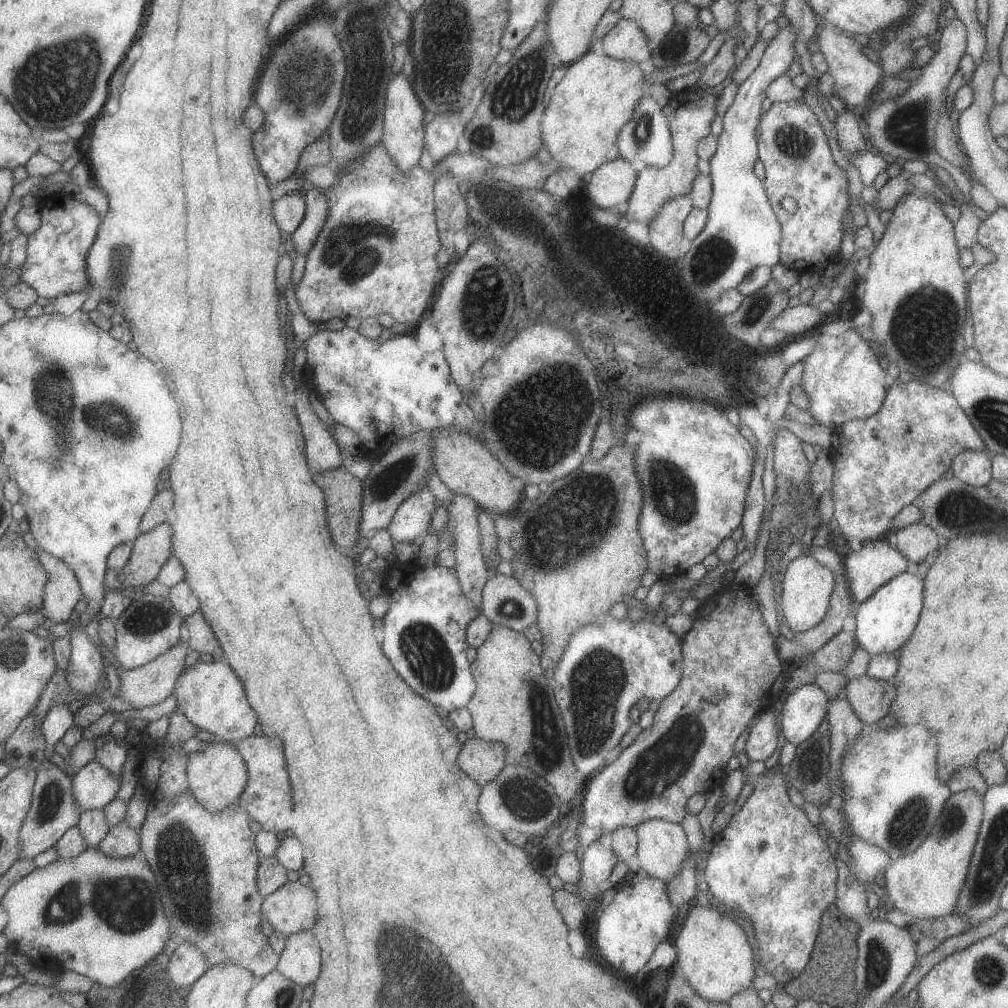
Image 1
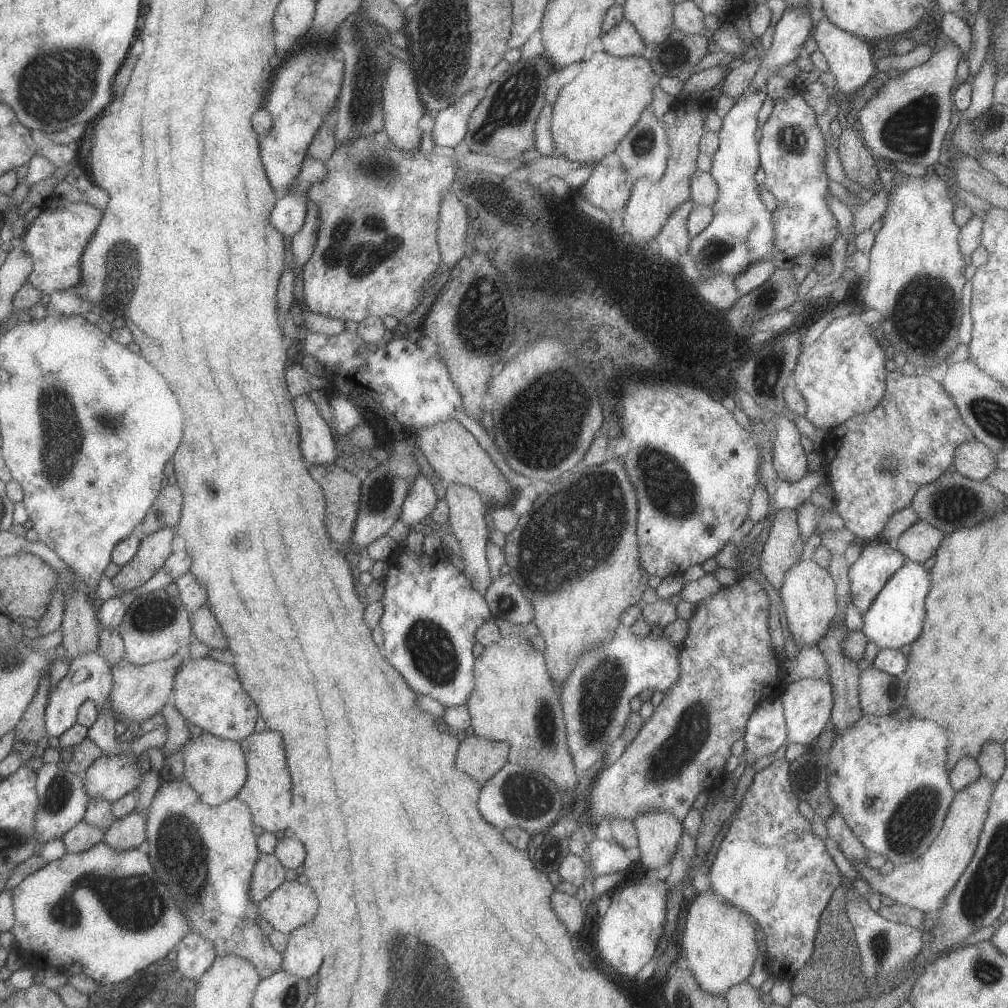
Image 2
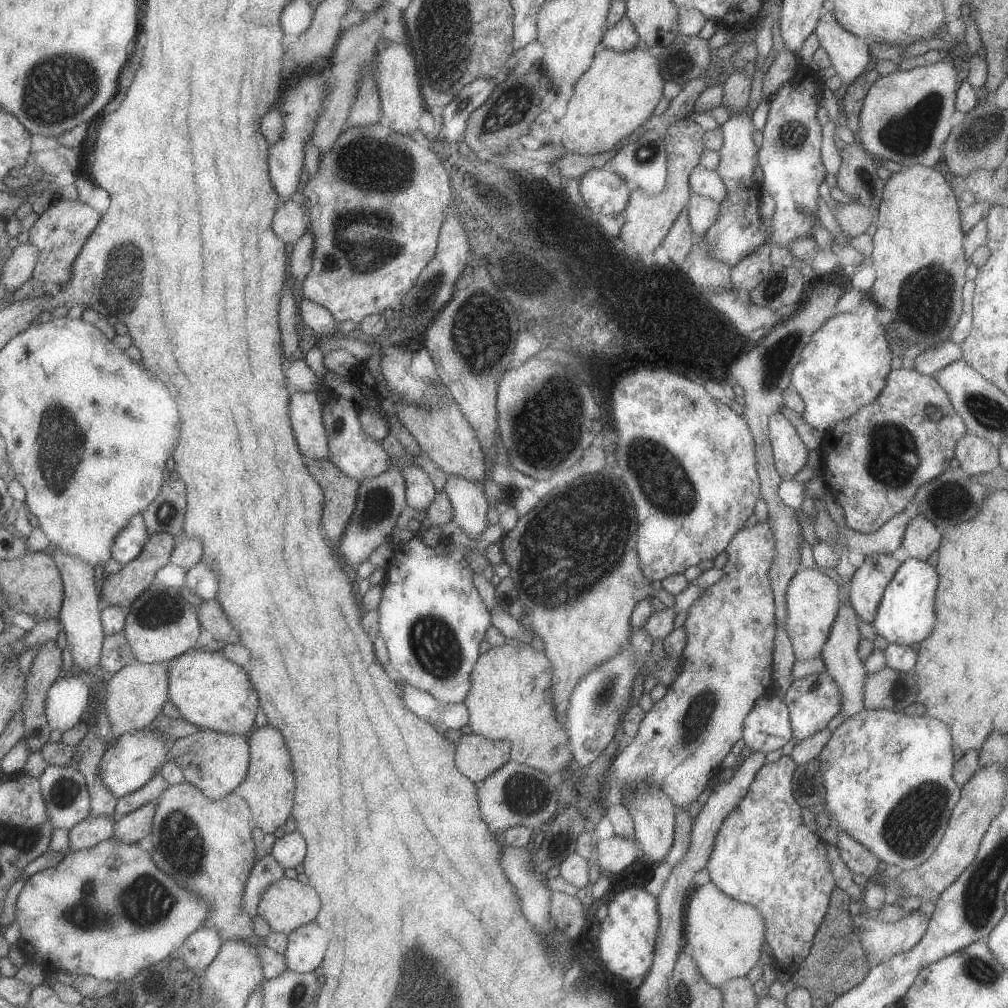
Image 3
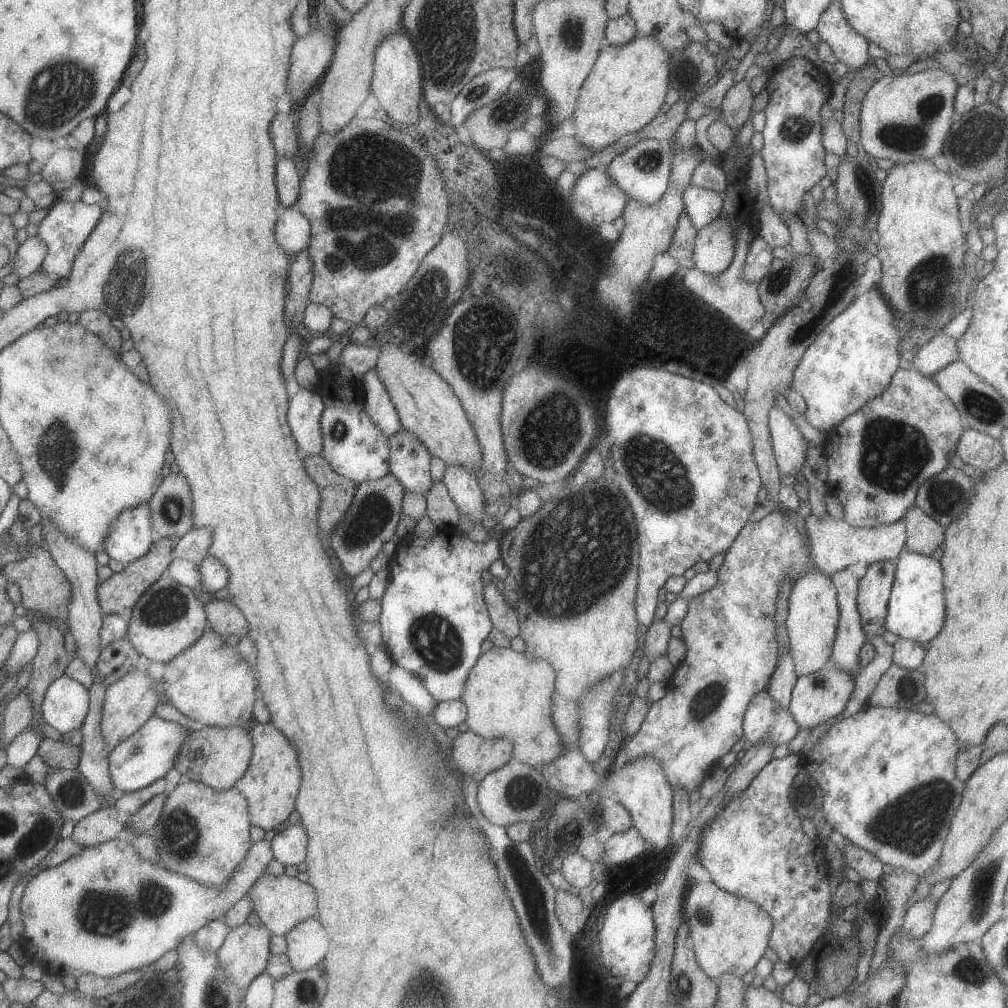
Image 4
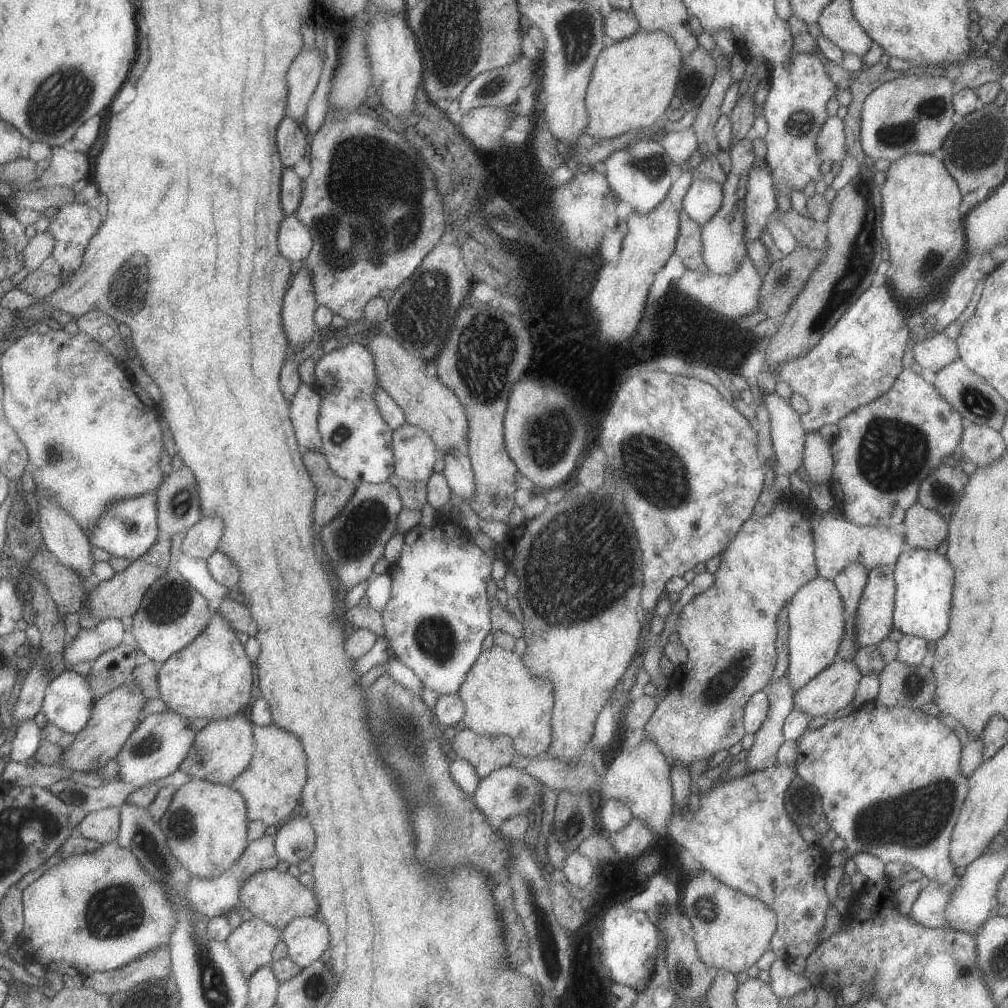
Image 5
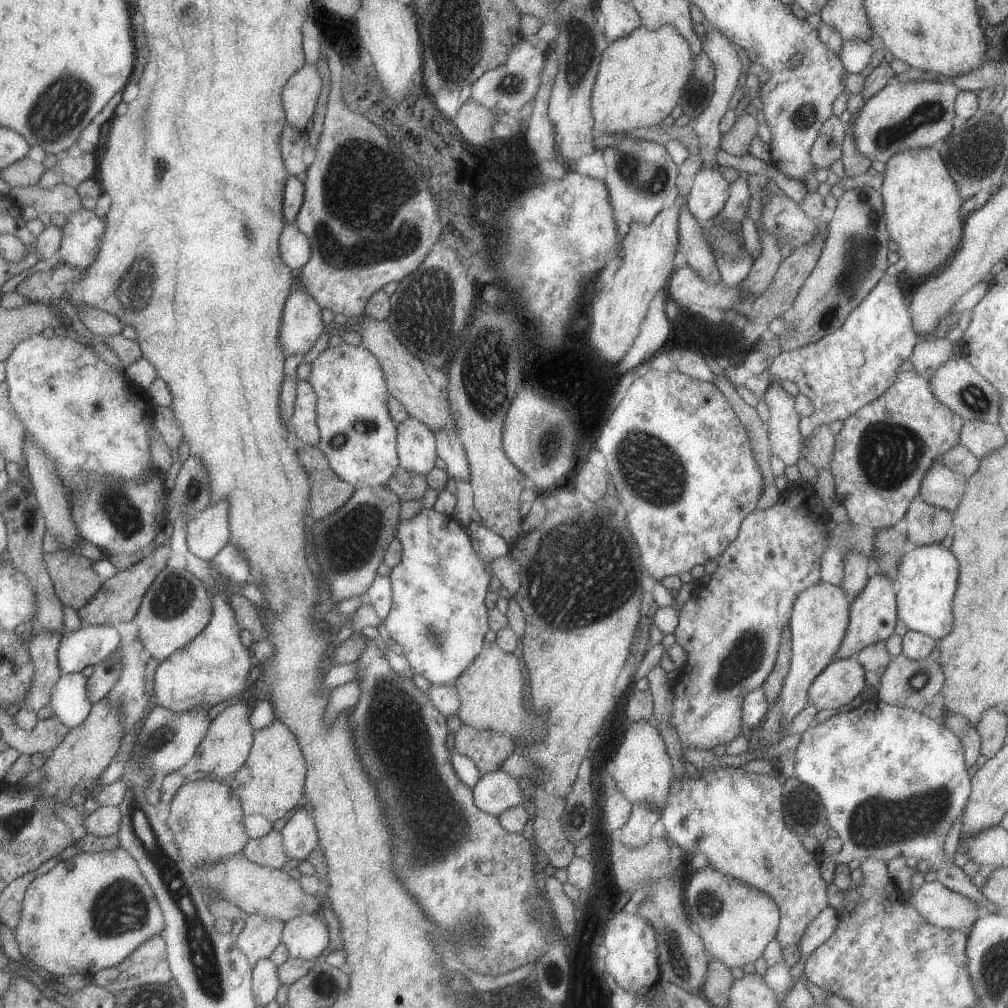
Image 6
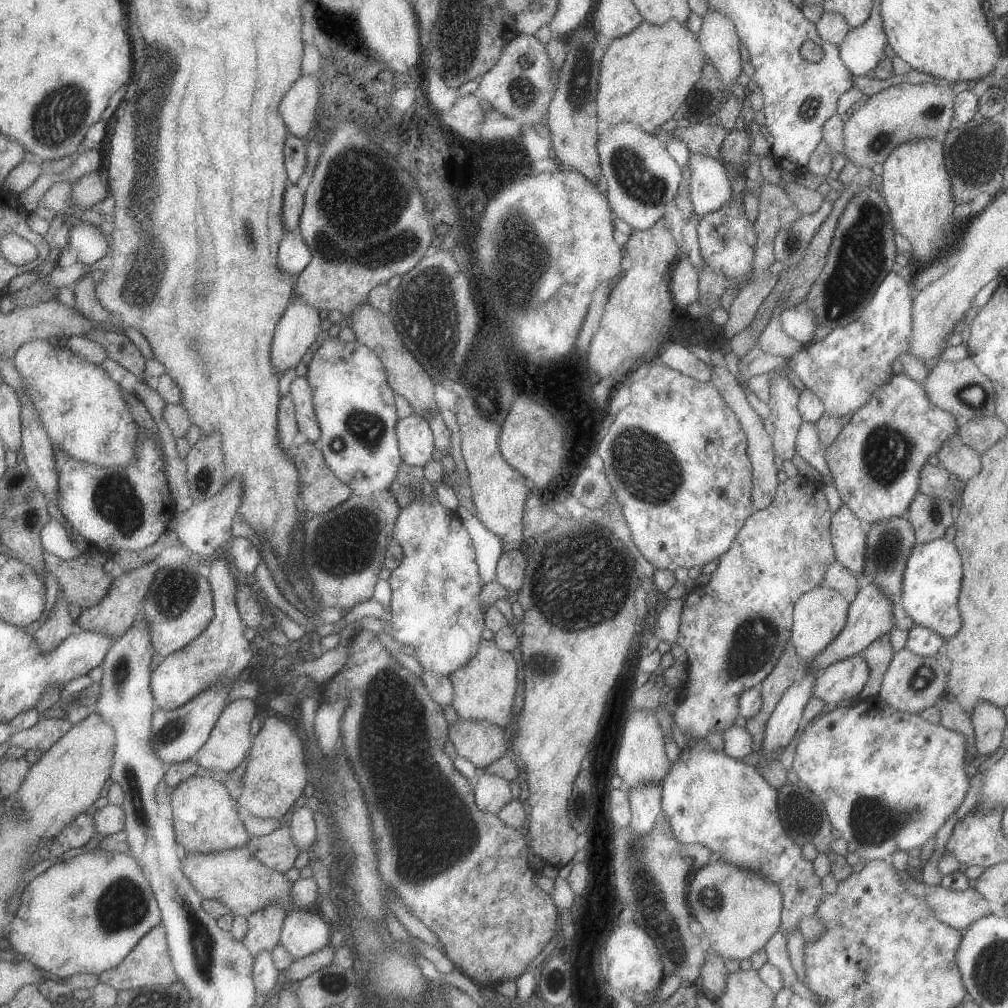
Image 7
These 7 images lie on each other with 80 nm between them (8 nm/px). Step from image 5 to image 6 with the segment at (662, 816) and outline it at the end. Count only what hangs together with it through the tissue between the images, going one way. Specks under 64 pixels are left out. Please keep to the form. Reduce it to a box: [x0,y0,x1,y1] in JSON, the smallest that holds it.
[607,721,673,812]

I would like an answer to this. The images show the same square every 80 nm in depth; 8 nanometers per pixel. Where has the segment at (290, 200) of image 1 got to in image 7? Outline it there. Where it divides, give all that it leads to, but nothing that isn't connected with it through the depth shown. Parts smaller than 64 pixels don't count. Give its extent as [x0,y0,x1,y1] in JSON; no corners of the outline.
[279,232,312,276]

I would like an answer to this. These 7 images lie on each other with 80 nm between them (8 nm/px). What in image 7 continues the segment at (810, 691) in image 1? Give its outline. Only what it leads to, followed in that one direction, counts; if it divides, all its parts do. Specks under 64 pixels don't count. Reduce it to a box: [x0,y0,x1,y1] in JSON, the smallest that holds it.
[814,654,869,708]

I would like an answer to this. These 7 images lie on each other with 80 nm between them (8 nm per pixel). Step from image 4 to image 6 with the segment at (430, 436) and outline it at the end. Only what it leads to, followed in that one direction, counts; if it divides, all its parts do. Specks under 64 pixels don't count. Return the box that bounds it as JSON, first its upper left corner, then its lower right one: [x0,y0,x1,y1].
[360,316,454,432]

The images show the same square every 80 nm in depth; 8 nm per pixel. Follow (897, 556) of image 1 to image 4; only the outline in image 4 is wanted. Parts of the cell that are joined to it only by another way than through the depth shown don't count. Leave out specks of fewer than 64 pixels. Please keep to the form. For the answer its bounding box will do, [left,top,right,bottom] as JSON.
[857,561,895,641]

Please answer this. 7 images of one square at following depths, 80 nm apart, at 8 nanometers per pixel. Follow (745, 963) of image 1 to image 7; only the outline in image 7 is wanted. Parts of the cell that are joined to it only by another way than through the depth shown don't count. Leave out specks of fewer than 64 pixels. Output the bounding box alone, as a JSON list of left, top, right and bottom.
[687,857,784,962]

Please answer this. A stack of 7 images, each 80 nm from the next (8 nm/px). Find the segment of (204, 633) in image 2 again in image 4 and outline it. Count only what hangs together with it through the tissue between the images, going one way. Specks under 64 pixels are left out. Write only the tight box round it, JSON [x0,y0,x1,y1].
[205,594,248,638]

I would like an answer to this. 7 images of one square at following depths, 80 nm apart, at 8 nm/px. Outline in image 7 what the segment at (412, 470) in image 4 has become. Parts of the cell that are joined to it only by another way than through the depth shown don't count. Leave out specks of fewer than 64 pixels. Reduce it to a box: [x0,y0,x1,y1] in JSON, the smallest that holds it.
[397,413,435,466]

